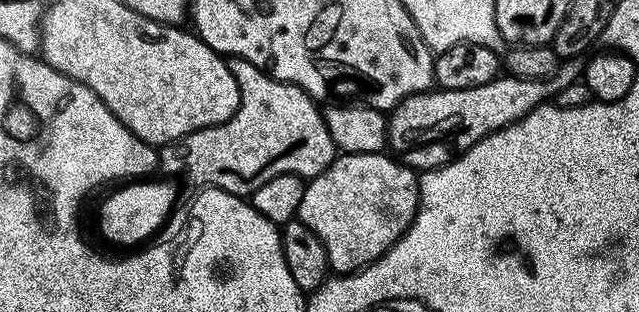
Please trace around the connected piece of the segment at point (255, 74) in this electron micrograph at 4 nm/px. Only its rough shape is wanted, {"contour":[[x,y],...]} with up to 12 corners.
{"contour":[[239,57],[240,107],[158,149],[158,169],[239,195],[322,174],[336,148],[299,85]]}

